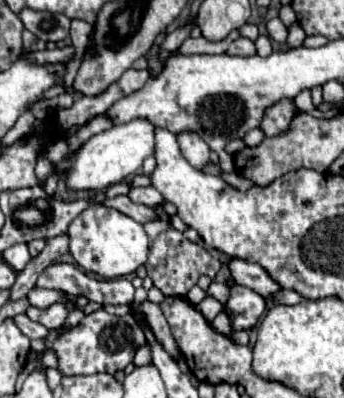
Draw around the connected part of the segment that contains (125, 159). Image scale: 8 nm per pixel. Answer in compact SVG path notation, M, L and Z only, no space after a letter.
M138 118L92 136L86 144L82 144L82 148L78 148L72 158L72 166L64 174L68 190L104 190L140 172L144 158L154 152L154 128L156 126L152 122Z

